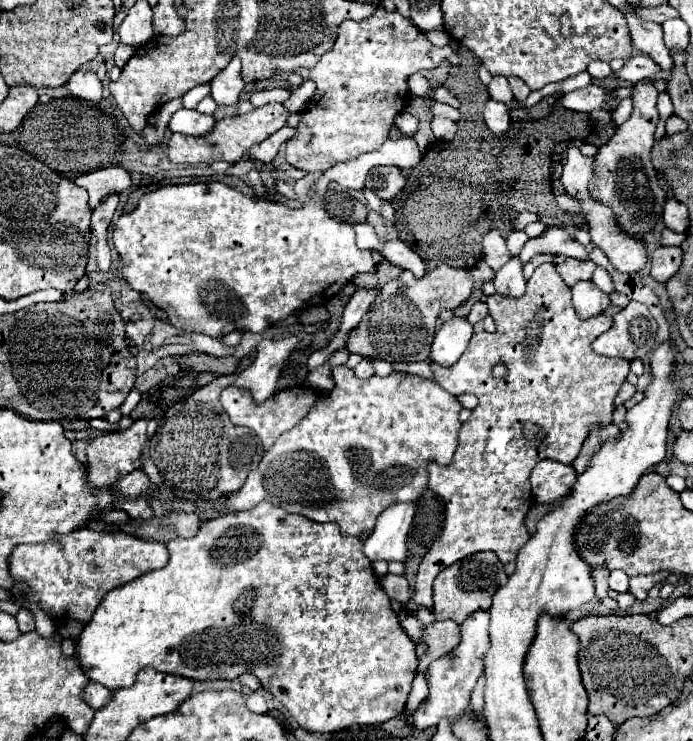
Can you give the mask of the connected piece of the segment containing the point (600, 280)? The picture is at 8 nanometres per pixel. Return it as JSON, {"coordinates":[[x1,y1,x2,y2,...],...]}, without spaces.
{"coordinates":[[597,266,595,268,595,272,593,272,593,284,597,286,597,288,601,288,605,294,611,294,611,292,615,292,615,286,613,286,613,280,611,280,611,274,605,270,605,268,601,268,601,266]]}

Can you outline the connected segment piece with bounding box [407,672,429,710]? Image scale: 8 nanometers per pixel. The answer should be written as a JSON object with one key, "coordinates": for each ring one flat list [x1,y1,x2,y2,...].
{"coordinates":[[419,672,419,674,415,676,415,680,413,680,413,688,411,688,411,692,409,692,407,708,409,708,409,710,415,710,415,708,425,700,425,696,427,696,427,694,429,694,429,690,427,690,425,676]]}

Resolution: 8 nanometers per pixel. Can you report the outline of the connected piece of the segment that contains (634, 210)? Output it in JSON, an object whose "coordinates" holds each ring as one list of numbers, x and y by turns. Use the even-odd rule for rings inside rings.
{"coordinates":[[641,80,631,88,615,89,615,104,617,106,624,98,633,100,633,112,631,118,621,124,615,132,615,136,599,148,597,152,597,180,589,186,593,198,609,204,621,228,635,236,647,236,649,230,653,230,657,216,663,212,665,204,665,192,657,184,655,168,651,164,651,148,655,144,655,128,659,120,657,112,657,90,653,86,653,80]]}

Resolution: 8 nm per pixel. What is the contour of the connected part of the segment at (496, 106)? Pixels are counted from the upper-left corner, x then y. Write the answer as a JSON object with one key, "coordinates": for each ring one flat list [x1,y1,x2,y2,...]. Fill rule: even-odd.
{"coordinates":[[489,100,487,102,487,118,485,118,485,124,491,130,491,134,503,136,509,130,509,124,511,124,507,106,503,106,503,104,495,102,495,100]]}

